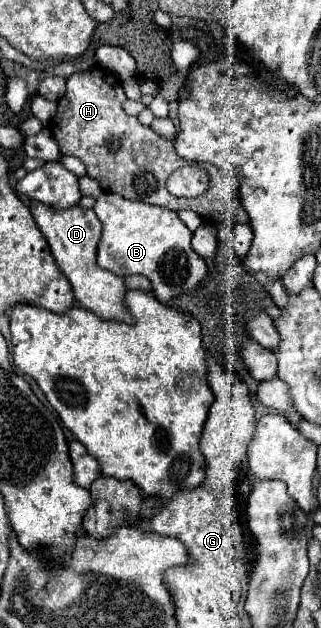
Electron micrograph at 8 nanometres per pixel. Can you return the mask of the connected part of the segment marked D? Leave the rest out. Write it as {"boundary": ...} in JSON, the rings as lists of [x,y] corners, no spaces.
{"boundary":[[[29,202],[29,208],[39,230],[49,242],[49,248],[57,260],[57,266],[73,286],[75,302],[91,310],[93,314],[97,314],[101,320],[113,318],[113,320],[129,322],[129,314],[125,312],[125,306],[123,306],[123,298],[127,292],[127,288],[123,286],[123,278],[99,268],[95,260],[93,250],[97,248],[101,238],[101,222],[95,216],[95,212],[83,210],[79,204],[71,206],[69,210],[57,210],[53,206],[45,206],[43,202]]]}

